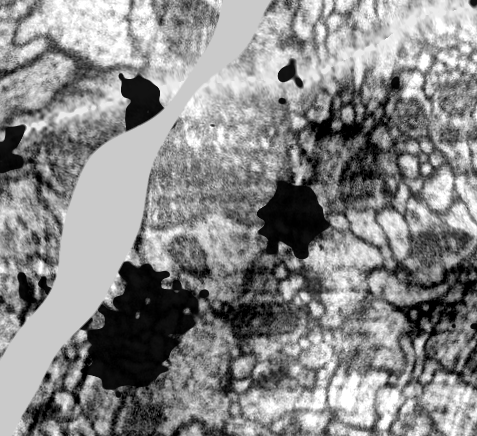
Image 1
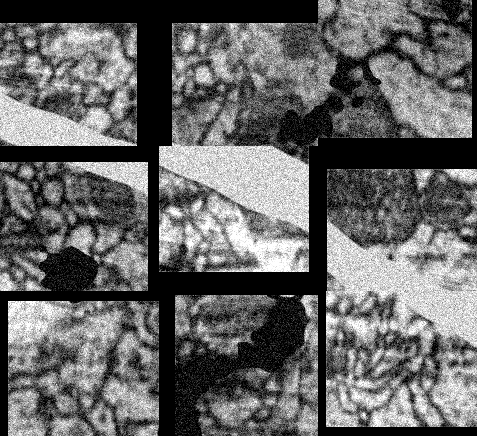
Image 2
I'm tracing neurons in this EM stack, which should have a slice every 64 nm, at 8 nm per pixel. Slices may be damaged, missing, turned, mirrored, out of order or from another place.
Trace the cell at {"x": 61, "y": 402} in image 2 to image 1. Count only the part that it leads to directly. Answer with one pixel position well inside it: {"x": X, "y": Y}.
{"x": 413, "y": 390}

